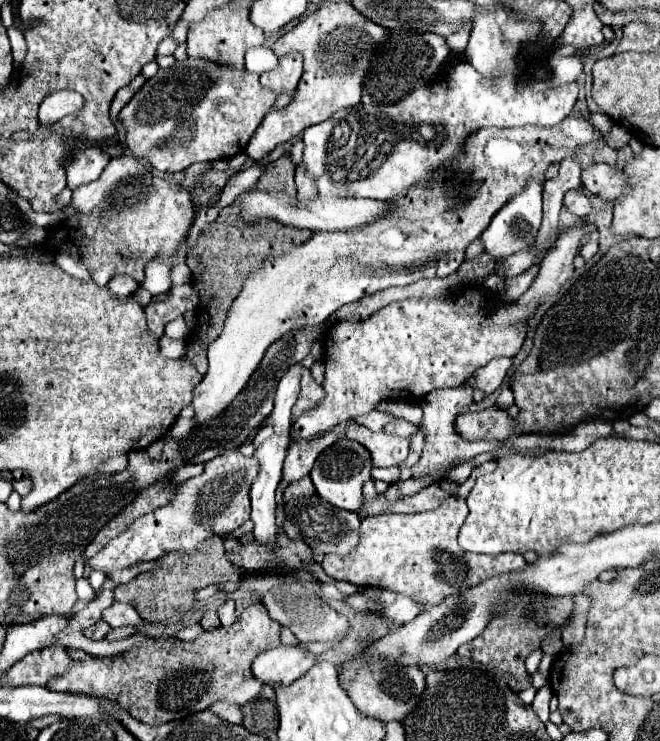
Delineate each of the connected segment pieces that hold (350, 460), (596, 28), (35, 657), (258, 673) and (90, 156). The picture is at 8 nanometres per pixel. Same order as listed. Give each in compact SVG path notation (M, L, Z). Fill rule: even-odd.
M341 438L339 442L335 442L331 448L327 448L325 452L319 454L319 458L315 460L315 466L311 470L311 480L313 486L317 490L317 494L331 502L335 508L343 508L349 512L357 512L359 504L363 502L363 494L361 494L361 486L365 480L371 478L371 456L369 452L359 446L359 442L349 440L349 438Z
M581 4L573 10L559 40L563 44L575 44L577 50L583 50L587 46L597 46L597 44L605 42L601 28L603 28L603 24L597 18L597 14L593 12L593 8L589 4Z
M65 648L37 650L27 654L21 662L15 664L15 668L11 668L11 672L7 672L7 680L3 680L3 686L43 686L49 678L63 674L69 664L71 658L67 656Z
M301 644L295 646L277 646L271 650L261 652L253 660L253 674L261 682L269 684L291 684L299 676L303 676L313 664L317 662L317 656L305 650Z
M75 146L71 156L67 158L67 186L81 186L97 180L107 166L111 156L103 152L99 146Z

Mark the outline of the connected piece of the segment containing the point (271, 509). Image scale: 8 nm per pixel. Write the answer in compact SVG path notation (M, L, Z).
M295 364L291 366L283 378L279 380L279 386L277 386L277 394L275 394L275 408L273 408L273 434L271 438L267 438L253 454L253 458L257 460L259 464L259 474L251 486L251 520L253 520L253 538L257 542L263 542L263 544L273 544L275 542L275 534L277 534L277 524L275 524L275 490L281 482L281 476L283 476L283 460L285 460L285 452L291 444L291 438L289 438L289 430L291 430L291 424L293 424L293 418L291 418L291 406L295 404L297 396L299 396L299 378L301 378L301 364Z

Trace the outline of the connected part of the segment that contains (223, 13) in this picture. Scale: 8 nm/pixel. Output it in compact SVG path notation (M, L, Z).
M233 2L211 10L201 22L195 22L189 26L187 34L187 52L189 58L205 58L213 62L221 62L227 66L233 66L235 70L243 70L243 56L249 46L261 46L263 44L263 30L257 28L249 20L249 4L241 2L235 6Z

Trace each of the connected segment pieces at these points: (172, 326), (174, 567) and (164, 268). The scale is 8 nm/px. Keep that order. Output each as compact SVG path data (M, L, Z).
M179 316L177 320L169 322L165 326L165 334L171 336L171 338L185 338L187 336L187 328L185 328L185 320Z
M211 536L207 538L197 550L185 554L185 552L167 552L157 560L157 566L149 570L145 576L137 576L131 582L115 588L115 600L131 604L139 616L147 622L163 622L167 618L179 616L193 608L195 596L193 592L199 588L205 588L215 582L239 582L241 574L235 570L235 566L227 560L223 538Z
M153 258L145 264L145 282L143 288L151 294L163 294L171 290L171 266L169 260Z

